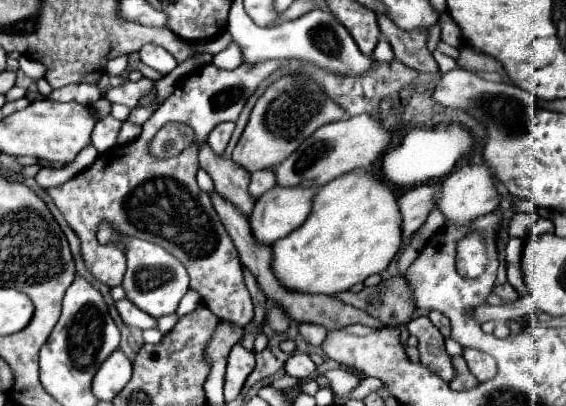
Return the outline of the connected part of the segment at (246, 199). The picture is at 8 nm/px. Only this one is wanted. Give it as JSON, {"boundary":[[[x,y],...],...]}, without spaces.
{"boundary":[[[199,143],[199,165],[211,175],[215,183],[215,191],[219,191],[233,205],[237,205],[245,215],[251,215],[255,203],[247,193],[251,175],[243,167],[239,167],[231,159],[225,159],[223,155],[213,153],[207,143]]]}

